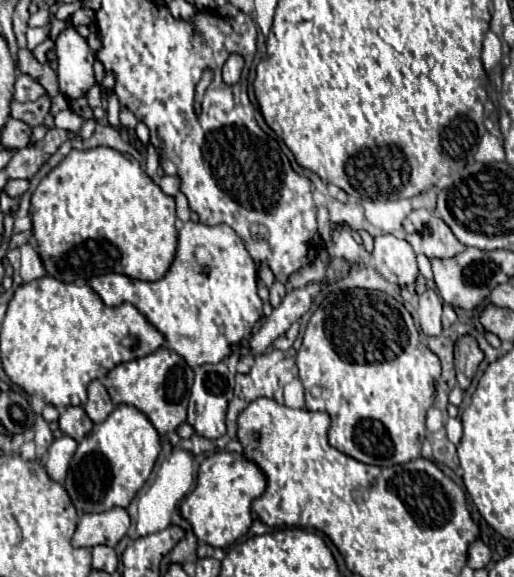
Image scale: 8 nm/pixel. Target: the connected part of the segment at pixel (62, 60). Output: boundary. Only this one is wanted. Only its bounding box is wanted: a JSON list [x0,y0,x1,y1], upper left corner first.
[55,20,93,98]

